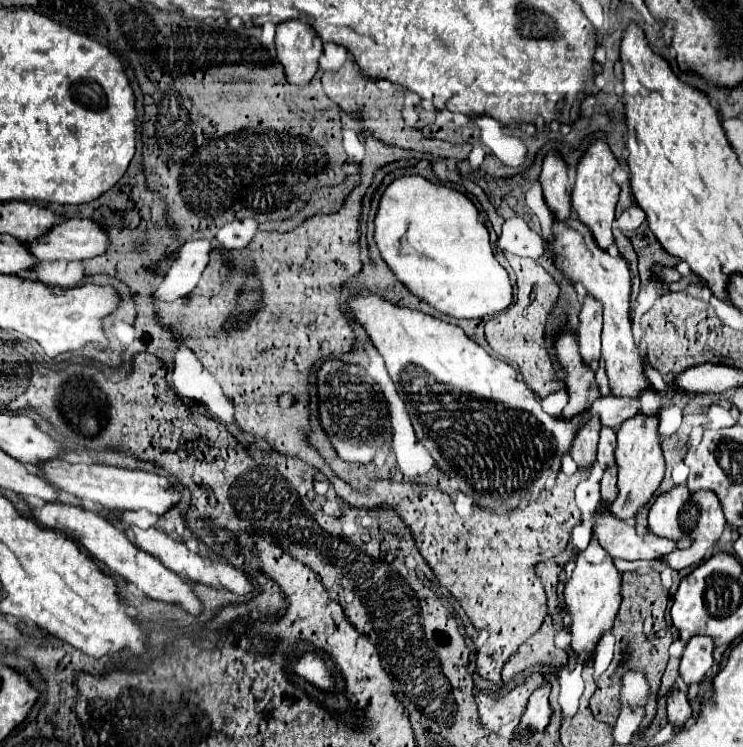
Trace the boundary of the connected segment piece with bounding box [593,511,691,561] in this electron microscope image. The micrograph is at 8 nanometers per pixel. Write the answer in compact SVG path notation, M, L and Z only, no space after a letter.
M595 511L593 513L593 535L611 557L637 561L637 559L659 559L661 555L671 553L677 547L689 547L689 539L671 541L663 537L653 537L647 533L639 537L633 521L621 521L617 517L609 517L609 513Z

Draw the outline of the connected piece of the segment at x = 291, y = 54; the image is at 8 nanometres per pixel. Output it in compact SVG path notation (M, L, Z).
M283 21L277 25L275 47L287 79L295 85L309 83L319 69L319 55L323 51L321 37L305 21Z

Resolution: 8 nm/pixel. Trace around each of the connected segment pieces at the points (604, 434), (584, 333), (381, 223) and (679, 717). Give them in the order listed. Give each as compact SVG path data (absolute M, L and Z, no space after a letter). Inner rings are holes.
M603 427L601 429L601 439L599 439L599 451L597 451L597 461L601 465L601 469L609 469L609 465L617 465L613 453L615 453L615 443L617 443L617 437L615 437L615 429L609 429L609 427Z
M585 297L583 309L579 313L579 329L577 343L579 353L585 363L599 361L601 357L601 303L593 297Z
M423 175L395 177L379 199L373 223L375 245L391 273L409 289L409 293L423 299L439 313L455 319L483 319L505 311L513 303L513 285L507 271L495 259L487 225L481 221L475 203L455 187L429 181Z
M673 689L667 699L667 717L669 723L675 727L675 731L681 731L683 725L691 719L691 707L687 703L687 691L685 689Z

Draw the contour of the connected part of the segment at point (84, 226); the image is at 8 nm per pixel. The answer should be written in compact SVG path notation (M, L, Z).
M67 219L49 233L29 241L29 251L39 261L85 261L105 253L107 237L101 227L89 219Z

